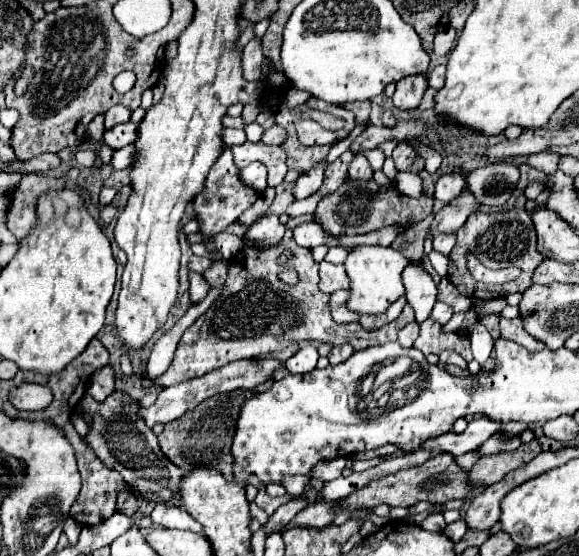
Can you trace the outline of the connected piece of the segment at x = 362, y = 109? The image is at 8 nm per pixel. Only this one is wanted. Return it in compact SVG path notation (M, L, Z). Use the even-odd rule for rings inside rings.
M370 100L353 102L353 104L347 104L345 106L347 110L351 110L357 118L357 126L367 127L369 125L369 118L371 112Z

